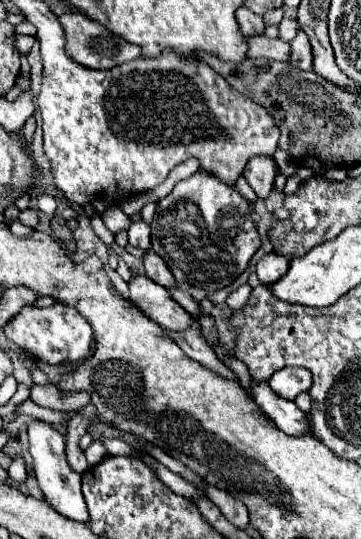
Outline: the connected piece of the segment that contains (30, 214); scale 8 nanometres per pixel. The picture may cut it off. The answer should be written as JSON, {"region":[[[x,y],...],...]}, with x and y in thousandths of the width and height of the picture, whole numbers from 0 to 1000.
{"region":[[[64,388],[64,391],[53,395],[53,410],[58,410],[64,417],[97,425],[97,421],[108,417],[108,391],[102,391],[102,388]]]}

